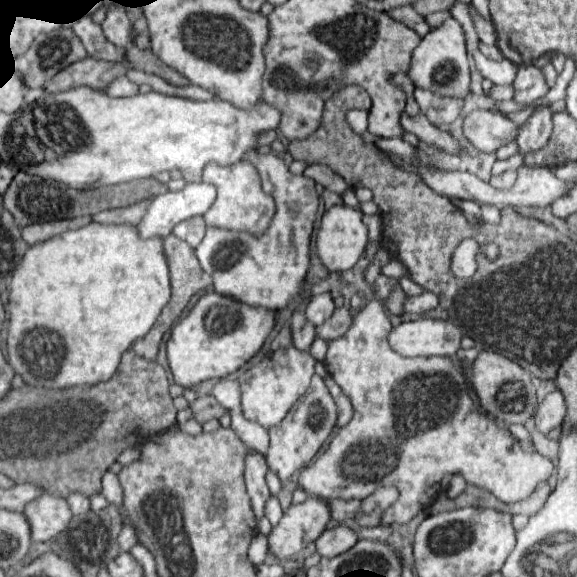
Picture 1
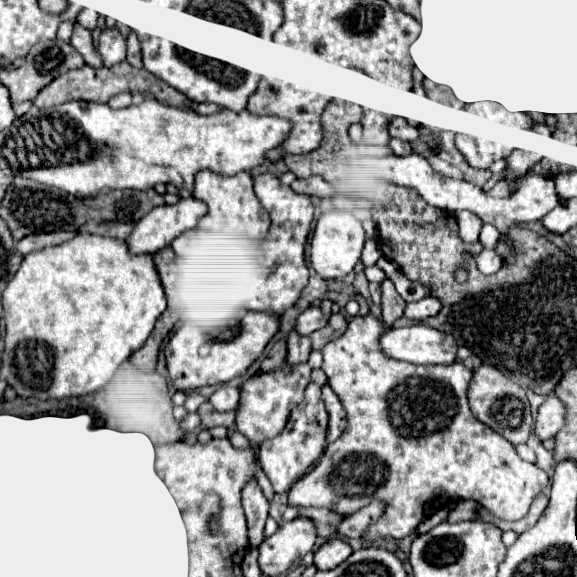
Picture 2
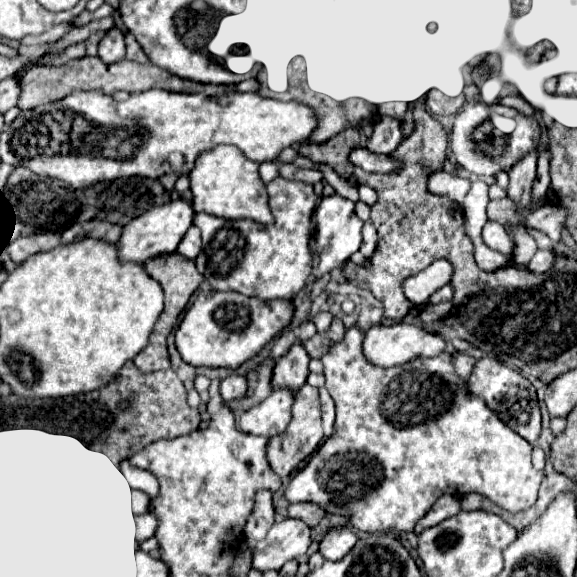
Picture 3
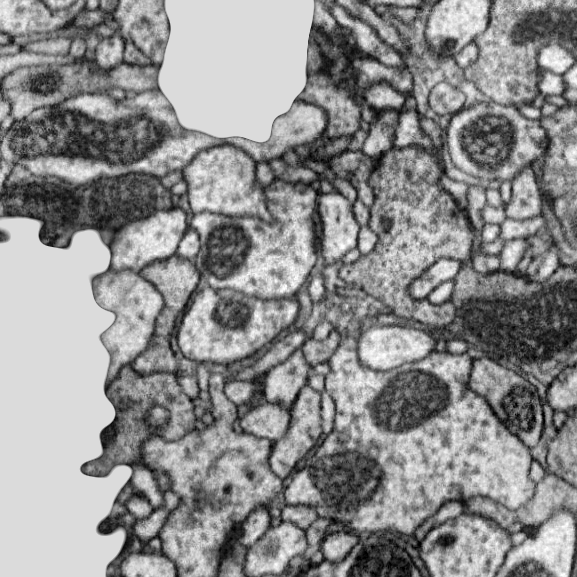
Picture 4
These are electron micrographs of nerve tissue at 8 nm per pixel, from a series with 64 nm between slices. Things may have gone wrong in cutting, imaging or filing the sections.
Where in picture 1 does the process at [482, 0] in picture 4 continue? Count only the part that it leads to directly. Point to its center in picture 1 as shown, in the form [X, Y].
[440, 64]

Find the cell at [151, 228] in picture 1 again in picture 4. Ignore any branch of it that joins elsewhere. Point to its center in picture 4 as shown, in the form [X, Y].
[143, 242]

